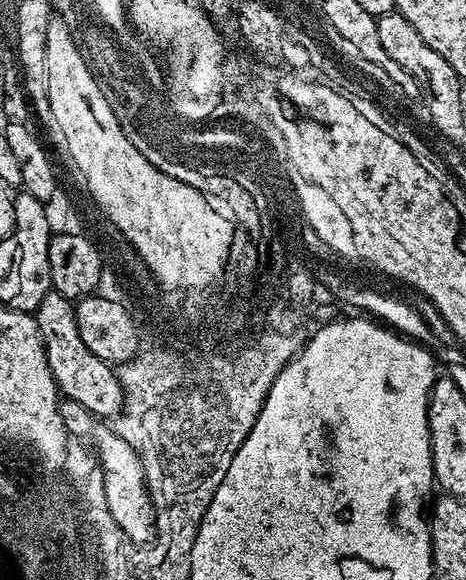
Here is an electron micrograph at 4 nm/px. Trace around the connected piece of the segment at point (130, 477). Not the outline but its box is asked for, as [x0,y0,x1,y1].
[96,428,156,542]

